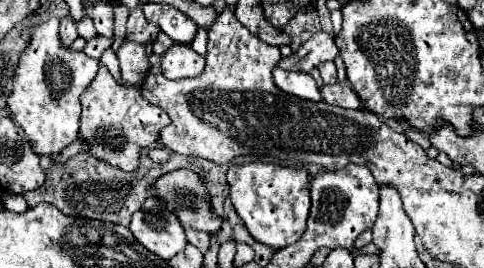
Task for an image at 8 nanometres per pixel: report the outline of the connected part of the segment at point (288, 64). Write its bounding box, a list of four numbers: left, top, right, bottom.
[277,31,339,73]

